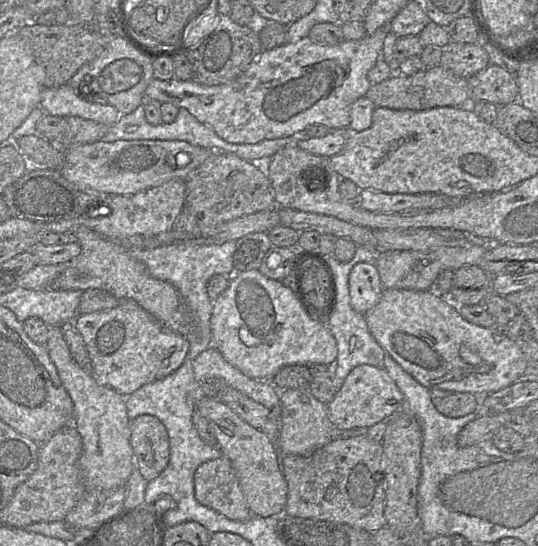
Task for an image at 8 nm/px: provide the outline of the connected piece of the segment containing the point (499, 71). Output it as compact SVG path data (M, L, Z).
M490 64L467 78L470 101L489 101L505 105L518 101L516 77L503 66Z

